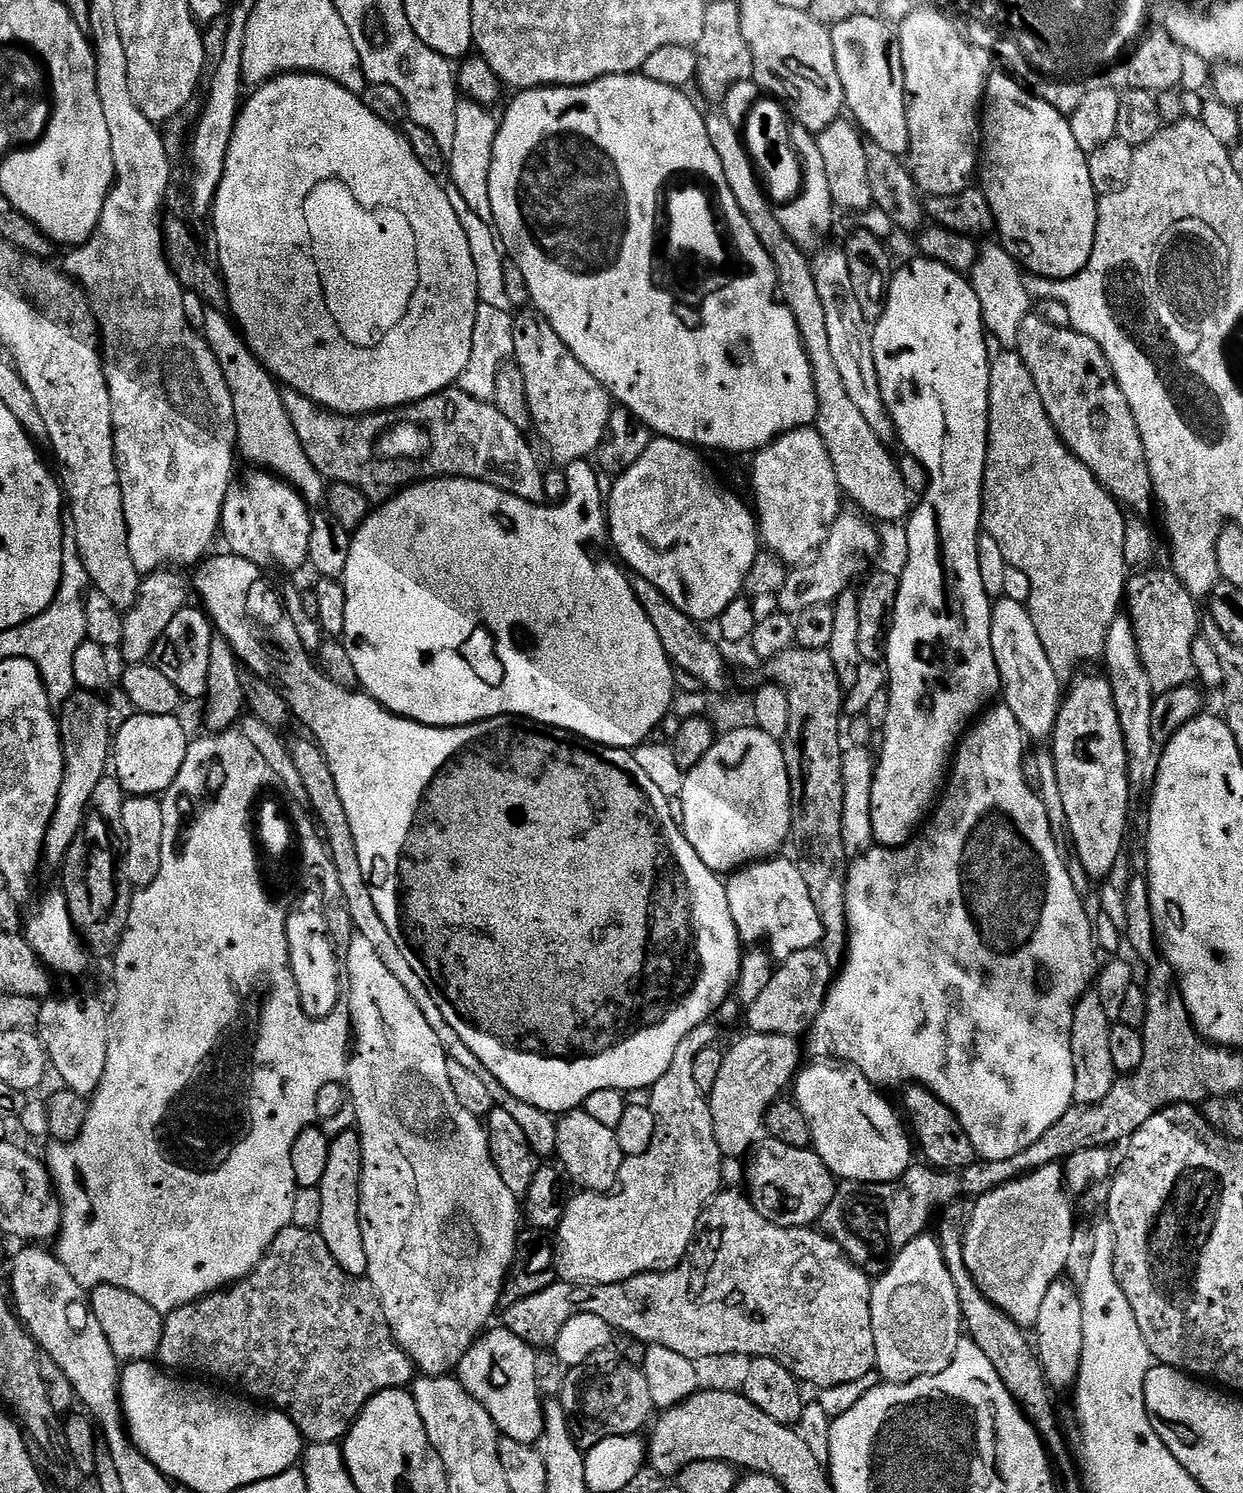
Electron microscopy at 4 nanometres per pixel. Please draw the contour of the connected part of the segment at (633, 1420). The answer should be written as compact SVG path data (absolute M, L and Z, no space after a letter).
M612 1346L598 1350L598 1354L590 1354L586 1362L563 1374L564 1389L558 1393L558 1399L570 1417L572 1431L581 1449L593 1448L599 1440L611 1436L637 1435L641 1431L639 1428L649 1423L648 1415L654 1412L654 1405L644 1369L631 1364Z

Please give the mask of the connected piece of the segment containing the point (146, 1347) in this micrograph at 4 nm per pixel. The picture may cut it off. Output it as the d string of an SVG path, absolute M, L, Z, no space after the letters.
M103 1284L91 1289L90 1303L94 1318L98 1318L99 1324L102 1325L106 1342L110 1342L110 1350L114 1350L117 1360L152 1360L159 1353L164 1333L164 1316L158 1310L154 1310L150 1302L138 1298L138 1294L130 1294L130 1290Z

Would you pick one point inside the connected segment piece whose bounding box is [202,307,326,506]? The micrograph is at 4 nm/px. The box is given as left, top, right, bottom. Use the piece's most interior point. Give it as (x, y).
(264, 434)

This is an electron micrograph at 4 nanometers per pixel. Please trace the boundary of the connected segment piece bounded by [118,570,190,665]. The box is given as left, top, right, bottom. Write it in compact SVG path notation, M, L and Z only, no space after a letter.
M157 570L147 573L141 579L139 598L132 608L123 613L122 642L118 652L124 655L125 665L145 663L158 646L162 634L166 634L166 626L174 622L174 614L178 614L189 603L190 580L180 572L183 571Z

